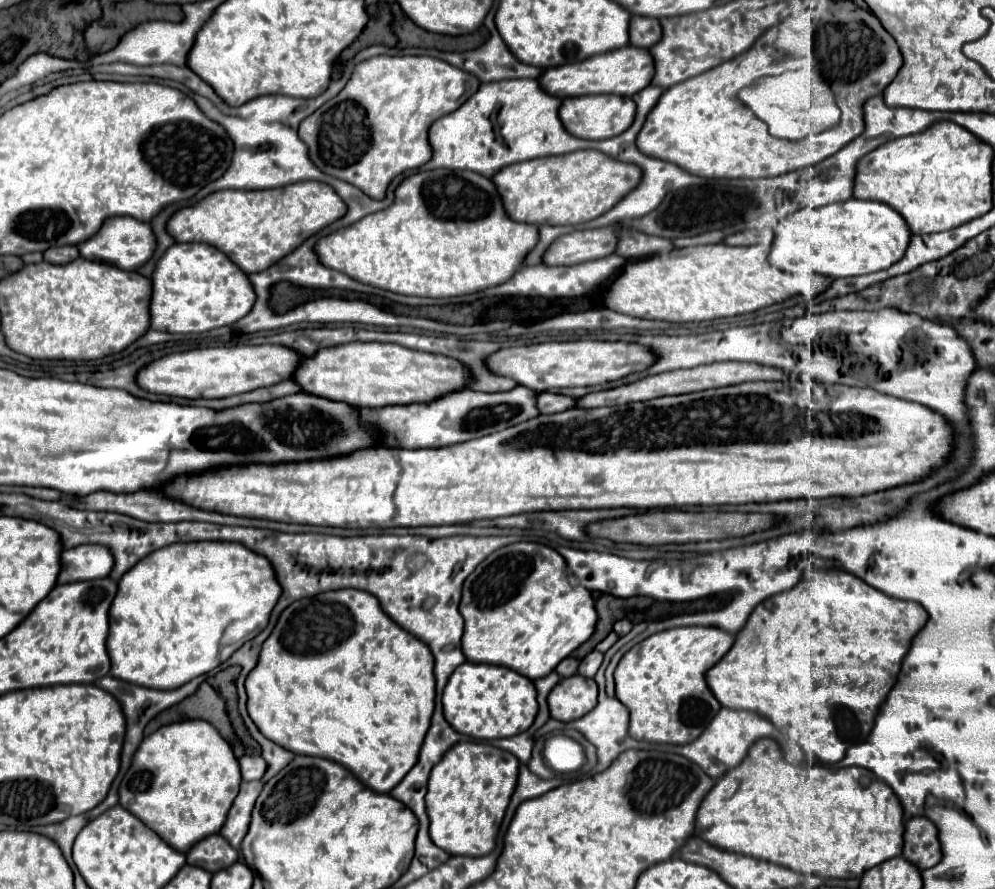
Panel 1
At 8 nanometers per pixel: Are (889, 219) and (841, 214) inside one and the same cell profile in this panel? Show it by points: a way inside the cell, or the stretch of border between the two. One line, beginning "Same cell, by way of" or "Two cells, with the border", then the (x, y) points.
Same cell, by way of (879, 211), (868, 205), (850, 222)

